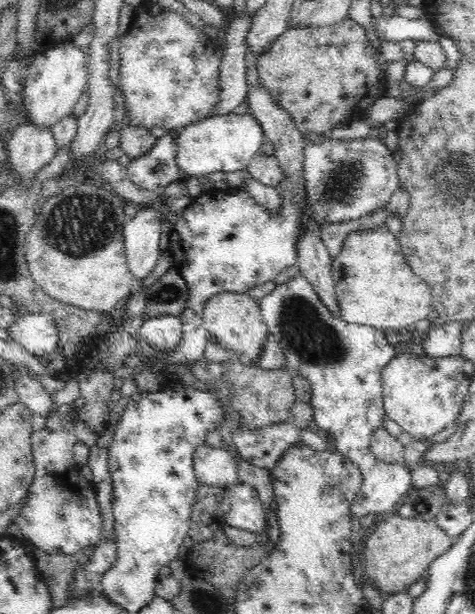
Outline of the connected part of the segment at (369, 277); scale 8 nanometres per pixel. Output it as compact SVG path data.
M388 229L350 232L343 241L343 249L332 260L331 272L344 321L402 331L430 313L431 287L412 271L399 241Z

